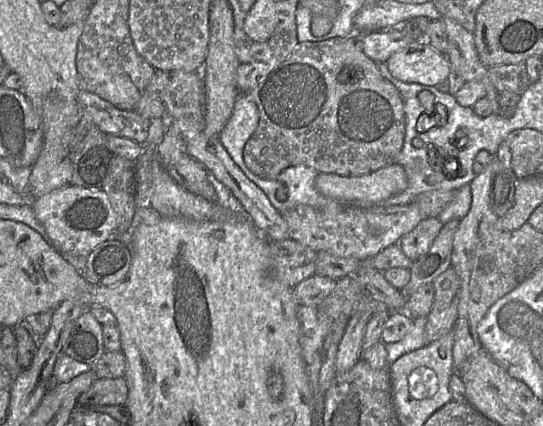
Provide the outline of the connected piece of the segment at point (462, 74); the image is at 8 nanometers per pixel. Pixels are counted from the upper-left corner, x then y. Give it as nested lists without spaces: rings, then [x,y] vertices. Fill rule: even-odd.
[[[451,18],[439,19],[448,36],[447,59],[450,74],[437,85],[438,88],[455,96],[465,82],[480,81],[486,86],[486,95],[497,100],[499,93],[490,82],[488,67],[478,57],[473,33]]]

